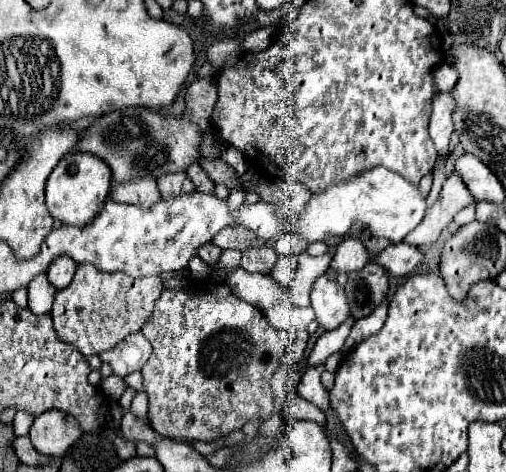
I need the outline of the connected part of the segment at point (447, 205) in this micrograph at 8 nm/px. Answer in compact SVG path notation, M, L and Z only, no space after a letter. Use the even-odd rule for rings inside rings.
M457 174L447 176L437 200L433 202L433 206L427 210L423 222L411 232L407 234L407 238L403 238L405 244L411 246L431 246L443 228L447 228L453 220L453 216L469 206L475 198L471 198L471 192L467 190L467 186L463 186L461 178L457 178Z

